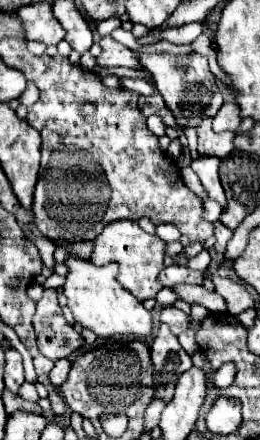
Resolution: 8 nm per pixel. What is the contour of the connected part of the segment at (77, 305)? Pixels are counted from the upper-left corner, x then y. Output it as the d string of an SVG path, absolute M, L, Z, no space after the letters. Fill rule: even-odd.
M69 255L65 259L65 267L69 269L69 273L65 277L63 291L67 295L67 305L73 311L77 323L91 329L97 337L113 339L113 341L133 341L151 335L153 331L151 315L141 305L141 301L137 301L117 281L117 263L97 267L89 259L79 259L75 255Z

